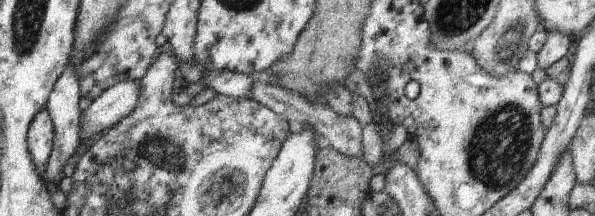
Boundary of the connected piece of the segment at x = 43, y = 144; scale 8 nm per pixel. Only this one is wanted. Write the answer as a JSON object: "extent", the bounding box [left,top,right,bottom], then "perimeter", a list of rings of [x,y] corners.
{"extent":[27,109,54,183],"perimeter":[[[42,109],[34,117],[34,121],[30,125],[27,133],[27,145],[28,153],[32,157],[32,163],[36,165],[36,169],[38,169],[38,173],[40,173],[40,177],[44,183],[46,183],[46,179],[42,175],[44,175],[46,163],[50,159],[54,137],[54,125],[52,125],[50,113],[46,109]]]}

